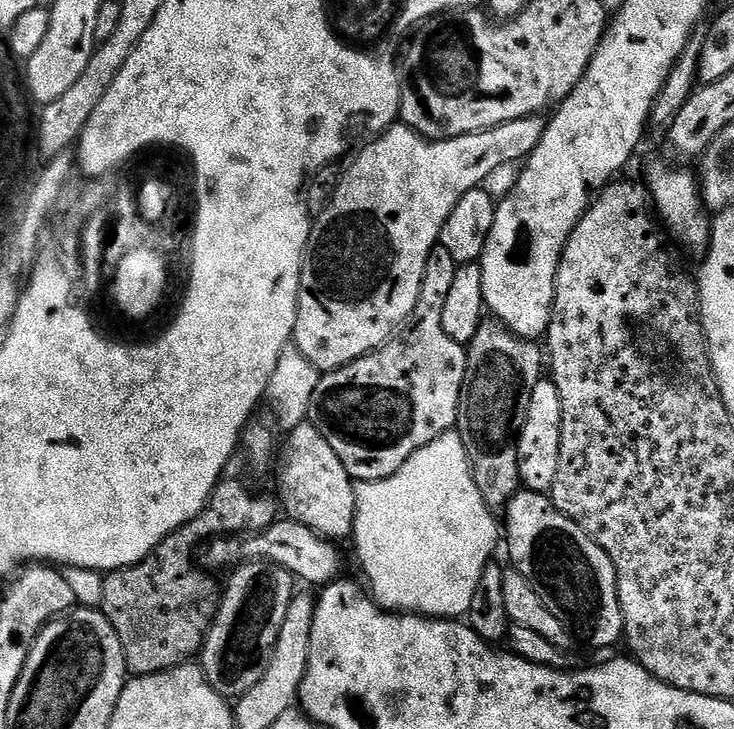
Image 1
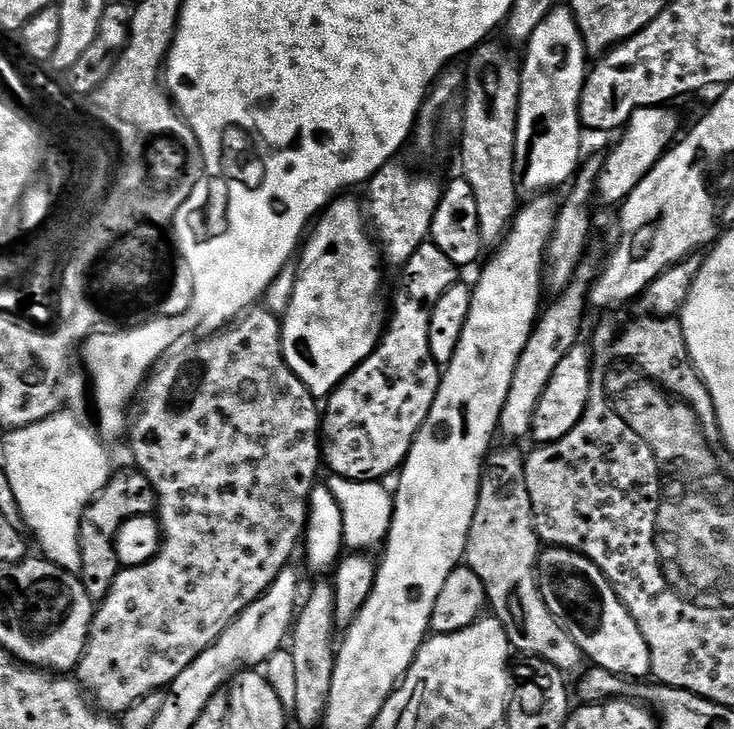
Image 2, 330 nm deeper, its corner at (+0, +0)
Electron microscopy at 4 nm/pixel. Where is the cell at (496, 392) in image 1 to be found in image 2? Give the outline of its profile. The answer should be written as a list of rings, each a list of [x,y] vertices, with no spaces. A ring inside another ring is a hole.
[[[497,447],[489,452],[484,472],[480,475],[478,506],[474,510],[474,522],[470,522],[470,534],[466,538],[463,563],[470,570],[474,570],[474,574],[478,574],[488,595],[487,607],[491,615],[496,616],[498,622],[502,622],[506,630],[506,638],[521,657],[542,658],[542,662],[548,662],[550,666],[554,666],[562,673],[576,674],[585,667],[584,652],[578,646],[578,642],[574,642],[574,638],[570,638],[570,634],[562,630],[554,614],[550,614],[550,606],[546,606],[536,581],[536,563],[542,551],[542,541],[534,526],[530,490],[526,490],[526,470],[524,469],[526,456],[523,451],[520,453],[516,449],[519,447],[504,447],[508,448]]]

